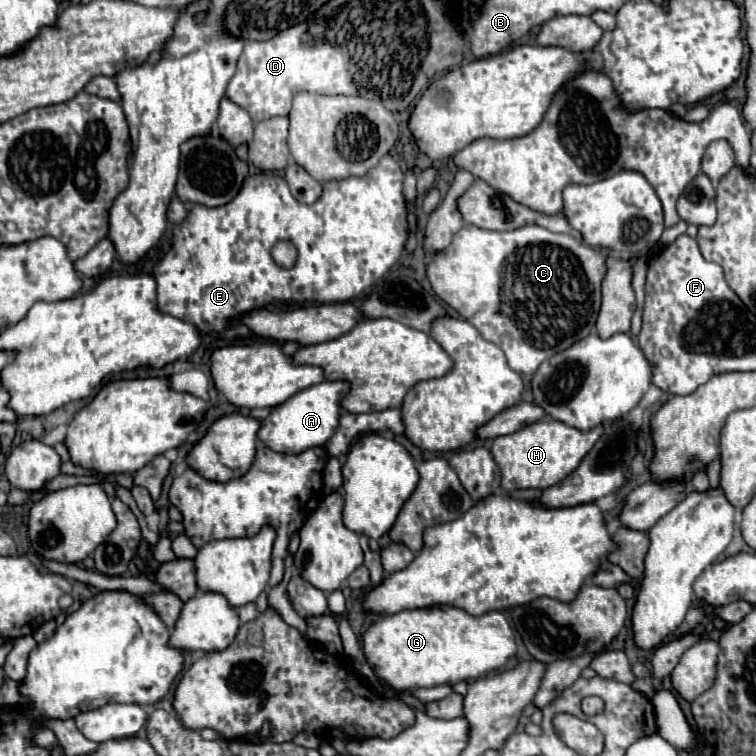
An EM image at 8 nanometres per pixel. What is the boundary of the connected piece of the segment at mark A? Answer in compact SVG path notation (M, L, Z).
M322 381L318 385L298 391L286 403L274 407L266 419L262 419L258 439L272 451L280 453L302 453L304 449L324 445L338 427L340 397L344 397L346 393L348 393L346 381Z

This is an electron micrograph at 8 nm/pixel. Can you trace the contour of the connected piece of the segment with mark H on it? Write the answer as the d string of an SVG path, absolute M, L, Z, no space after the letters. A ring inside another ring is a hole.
M538 421L532 423L516 433L496 437L492 441L492 455L500 467L502 475L502 489L504 491L518 491L518 489L546 489L560 483L568 473L572 473L584 455L594 447L600 439L602 427L596 427L588 433L580 433L560 421Z

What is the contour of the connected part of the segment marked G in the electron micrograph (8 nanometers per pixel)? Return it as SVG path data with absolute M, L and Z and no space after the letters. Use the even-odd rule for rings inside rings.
M428 607L378 617L364 633L364 655L372 671L395 691L454 685L498 671L516 653L514 631L500 611L472 617L456 607Z

